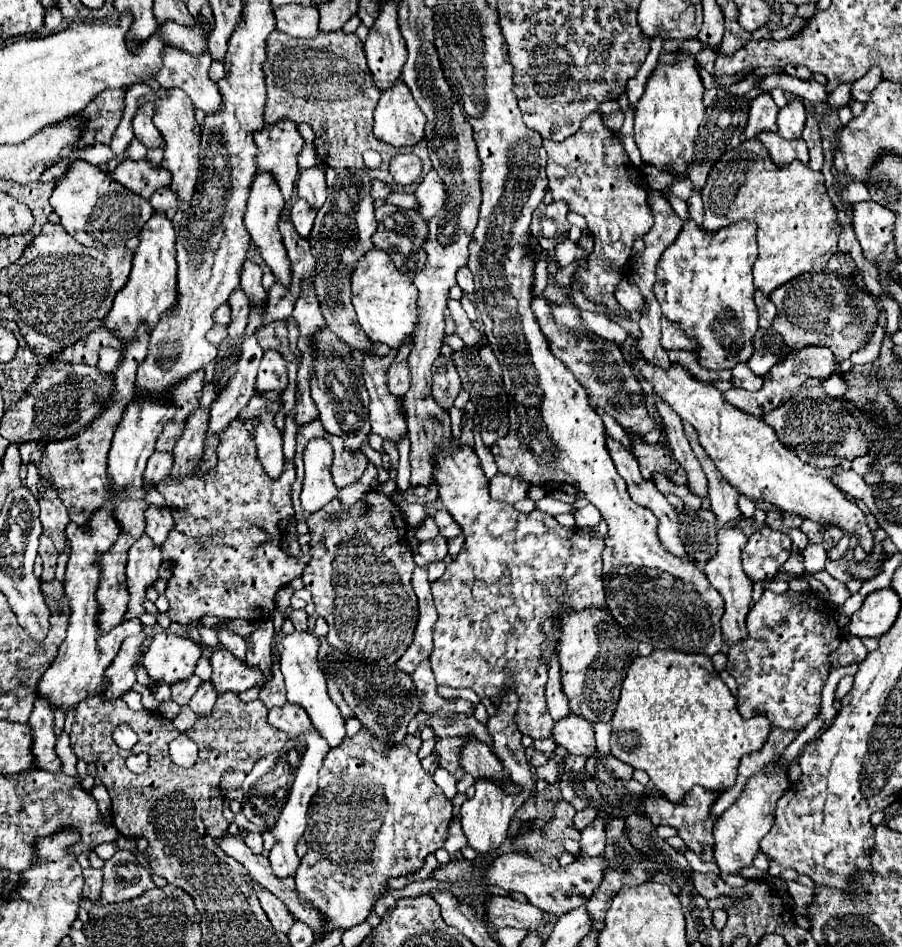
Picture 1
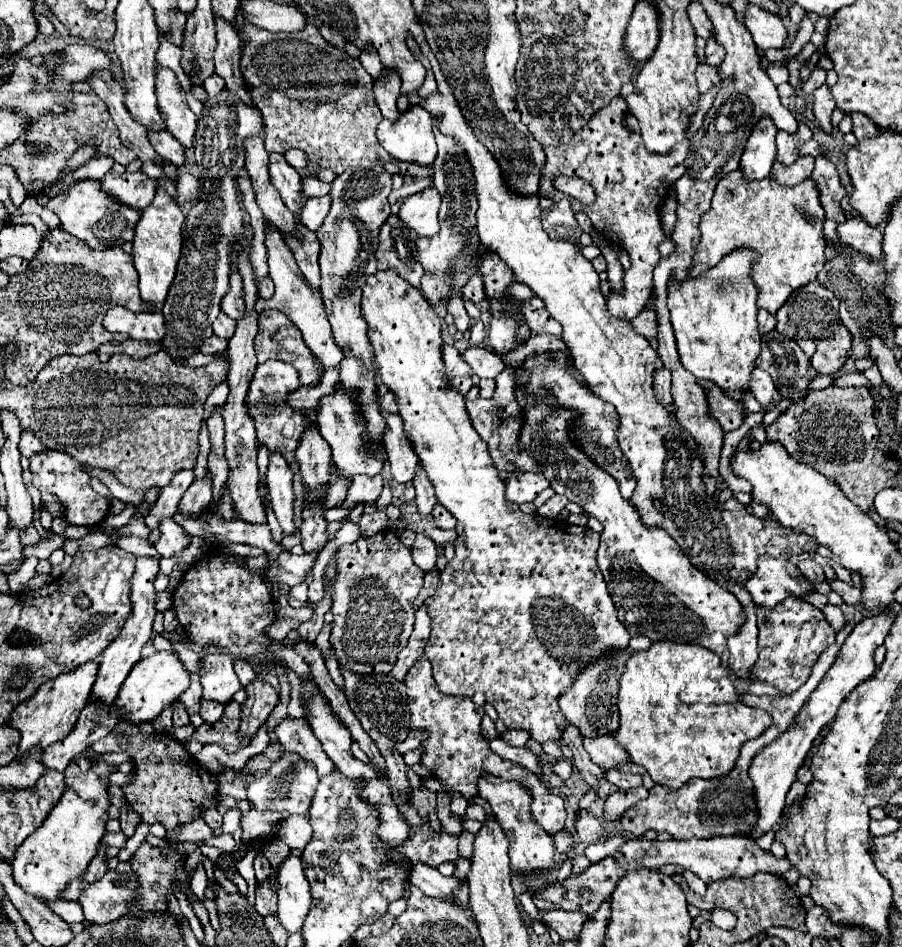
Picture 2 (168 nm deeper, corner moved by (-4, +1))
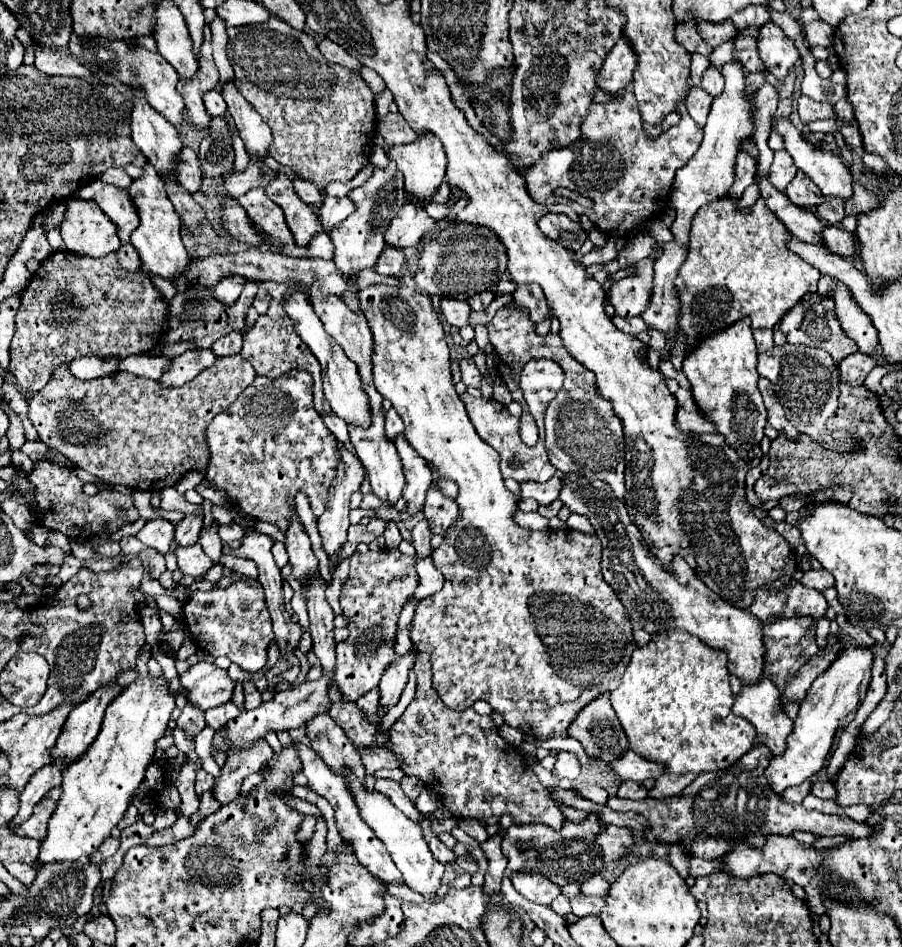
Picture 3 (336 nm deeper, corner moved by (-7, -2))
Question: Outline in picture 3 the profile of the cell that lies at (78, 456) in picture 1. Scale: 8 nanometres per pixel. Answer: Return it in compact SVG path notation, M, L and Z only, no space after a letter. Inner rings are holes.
M37 461L29 481L35 483L37 507L39 507L39 523L47 529L61 531L75 539L87 539L101 531L115 531L125 523L133 523L139 519L139 513L133 505L131 495L121 495L113 491L99 491L95 497L83 493L83 481L69 469L59 467L53 461Z

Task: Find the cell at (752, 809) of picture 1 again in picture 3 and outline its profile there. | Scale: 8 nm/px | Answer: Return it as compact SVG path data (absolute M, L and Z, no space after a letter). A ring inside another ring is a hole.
M851 645L843 651L843 655L839 655L839 659L835 659L835 663L831 663L831 667L823 675L819 675L819 679L815 679L811 691L807 691L799 707L797 719L793 721L793 733L787 737L787 749L783 751L783 755L777 755L769 761L765 771L765 777L777 795L791 785L799 785L811 779L823 767L835 731L855 719L855 713L865 699L871 681L871 665L871 647Z

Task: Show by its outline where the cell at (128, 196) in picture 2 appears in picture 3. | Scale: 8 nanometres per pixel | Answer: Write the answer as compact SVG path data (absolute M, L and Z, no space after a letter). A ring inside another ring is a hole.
M93 179L79 189L81 199L93 199L101 207L101 211L119 227L119 237L123 243L129 243L129 235L139 225L139 213L135 213L135 205L127 195L127 189L119 189L115 185L107 185L101 179Z

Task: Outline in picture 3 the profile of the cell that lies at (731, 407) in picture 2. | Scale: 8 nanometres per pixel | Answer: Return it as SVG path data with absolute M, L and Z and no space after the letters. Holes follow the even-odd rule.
M679 389L675 393L675 399L677 399L677 425L681 431L715 433L715 423L703 417L703 411L699 413L699 407L695 407L695 399L689 389Z

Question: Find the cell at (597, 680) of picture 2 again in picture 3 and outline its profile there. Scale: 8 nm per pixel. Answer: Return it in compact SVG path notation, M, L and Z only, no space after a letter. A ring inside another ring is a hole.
M601 695L587 703L573 719L567 733L583 745L587 755L601 757L607 763L629 749L625 731L609 703L609 695Z

